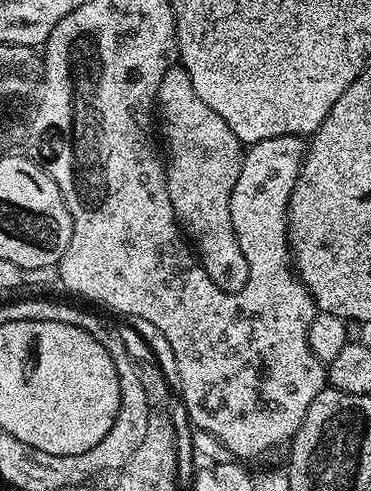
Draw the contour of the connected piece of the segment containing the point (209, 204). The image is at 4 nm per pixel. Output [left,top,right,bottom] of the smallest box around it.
[157,63,253,293]

